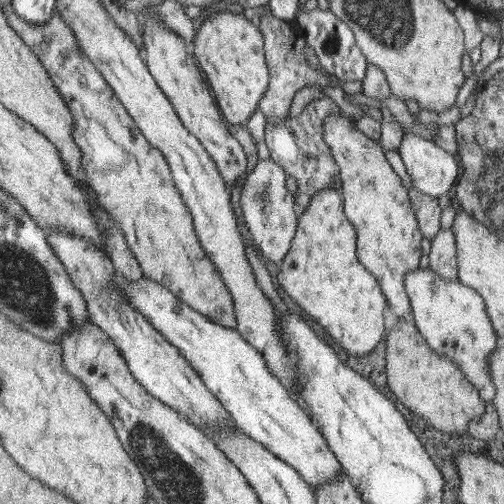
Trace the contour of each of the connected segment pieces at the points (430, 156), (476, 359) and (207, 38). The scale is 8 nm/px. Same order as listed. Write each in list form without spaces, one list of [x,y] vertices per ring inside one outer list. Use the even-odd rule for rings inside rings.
[[[403,135],[398,152],[411,176],[414,188],[430,196],[442,196],[456,184],[458,162],[456,158],[437,145],[418,136]]]
[[[430,268],[408,272],[405,288],[412,305],[410,319],[417,325],[430,348],[458,362],[470,382],[481,389],[482,399],[492,401],[497,396],[497,388],[490,377],[490,354],[496,350],[498,336],[481,293],[459,280],[443,278]]]
[[[218,12],[206,18],[194,38],[194,55],[230,124],[245,124],[269,88],[269,68],[264,60],[262,42],[265,40],[260,29],[232,12]]]

